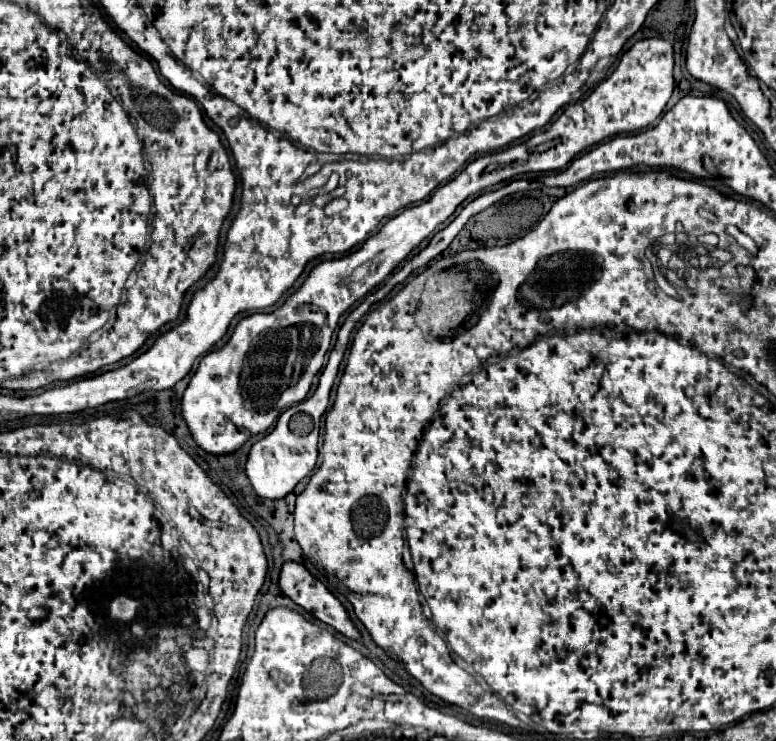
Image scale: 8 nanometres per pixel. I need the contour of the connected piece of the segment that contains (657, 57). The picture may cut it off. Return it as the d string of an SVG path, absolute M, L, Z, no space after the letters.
M643 38L635 42L621 56L617 70L603 80L589 98L567 106L563 114L545 130L531 134L521 144L475 158L459 176L437 188L429 200L409 206L387 220L383 228L369 236L359 250L341 258L319 262L309 272L301 288L297 288L281 308L245 316L235 326L225 346L203 356L183 394L183 418L197 446L211 454L235 452L253 434L271 428L285 408L301 402L307 396L315 374L323 366L325 352L331 346L331 336L339 326L339 318L355 302L377 288L471 194L503 180L511 180L519 174L561 170L579 152L603 142L609 136L649 128L661 116L673 94L673 66L675 50L669 40Z

